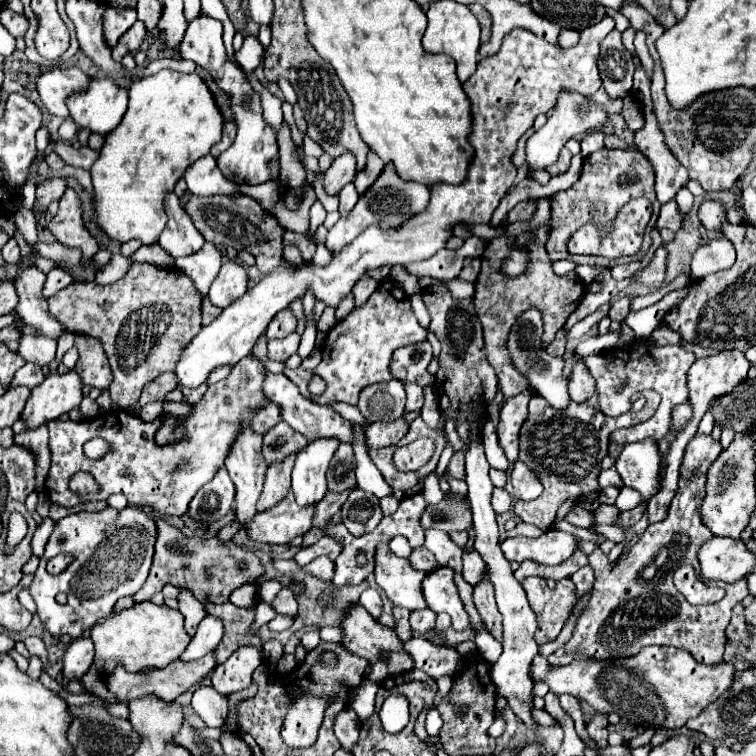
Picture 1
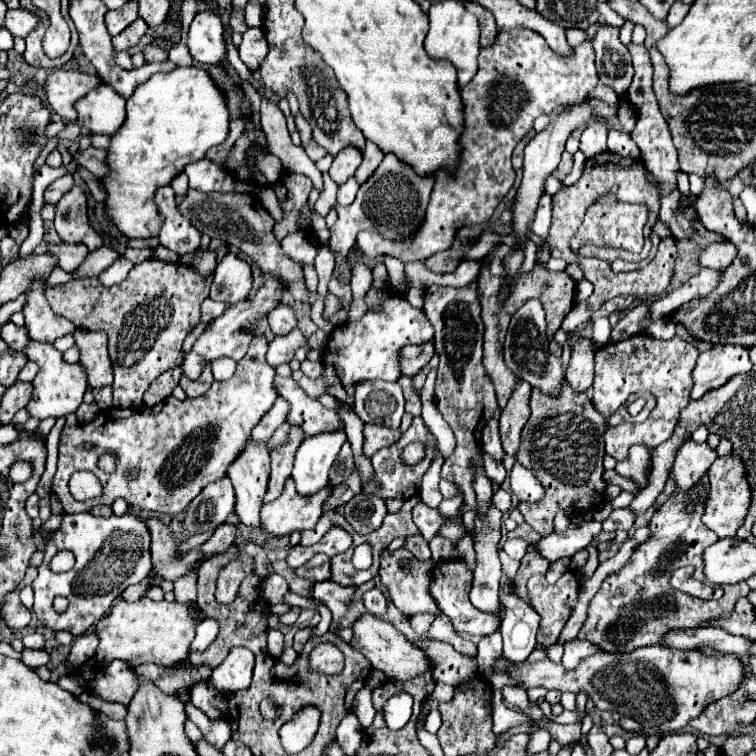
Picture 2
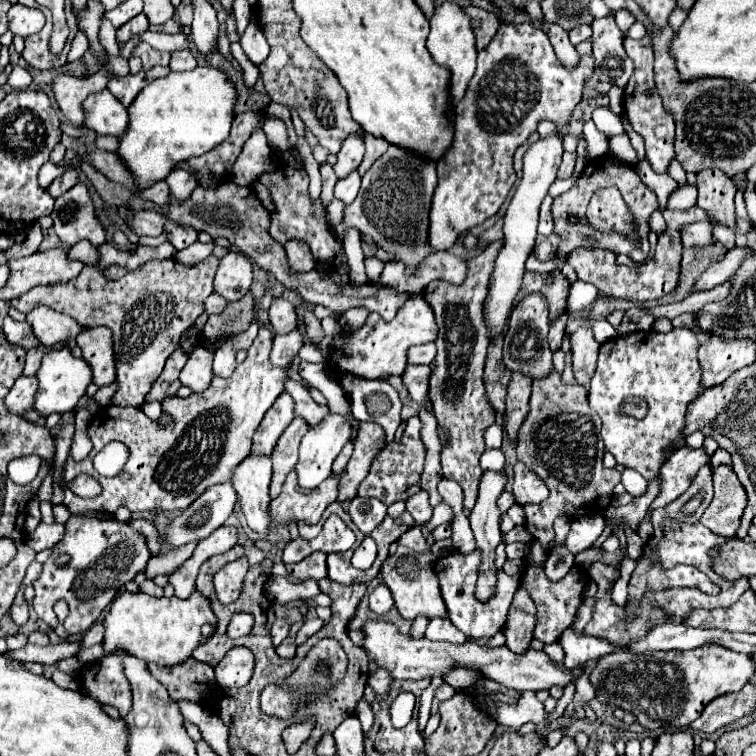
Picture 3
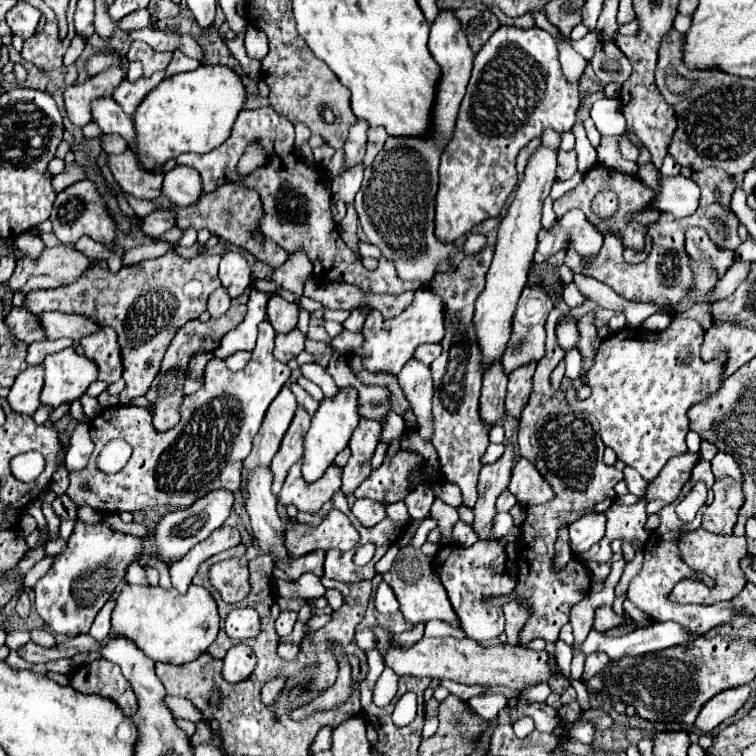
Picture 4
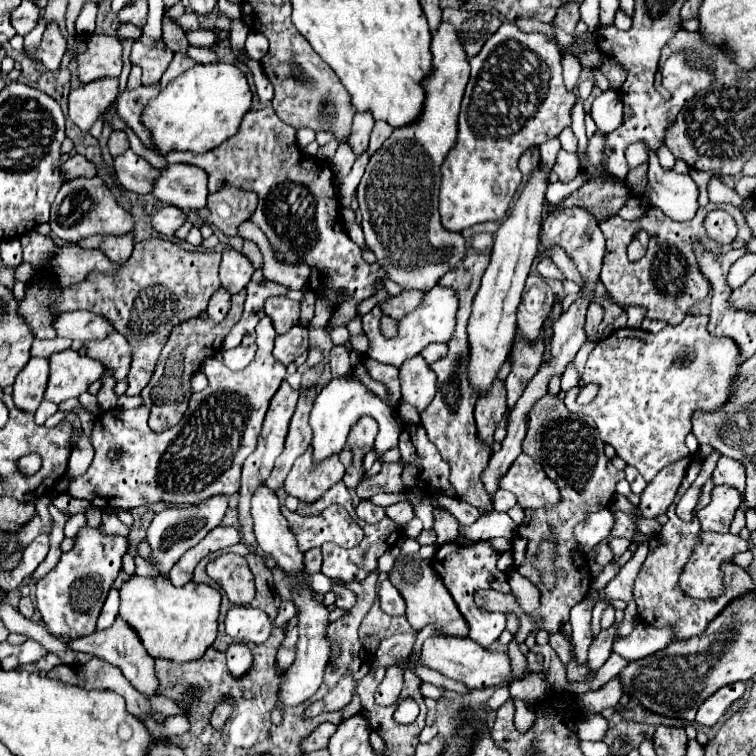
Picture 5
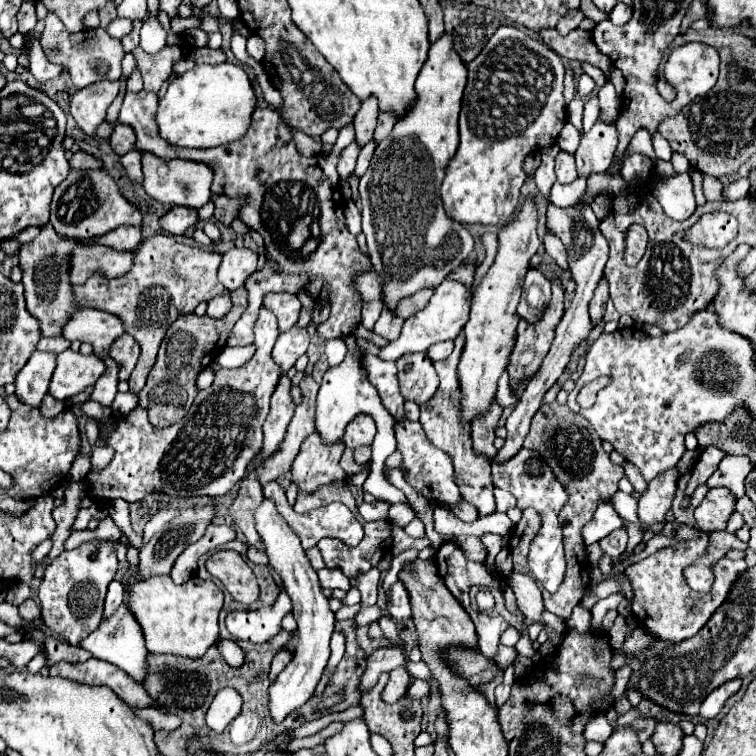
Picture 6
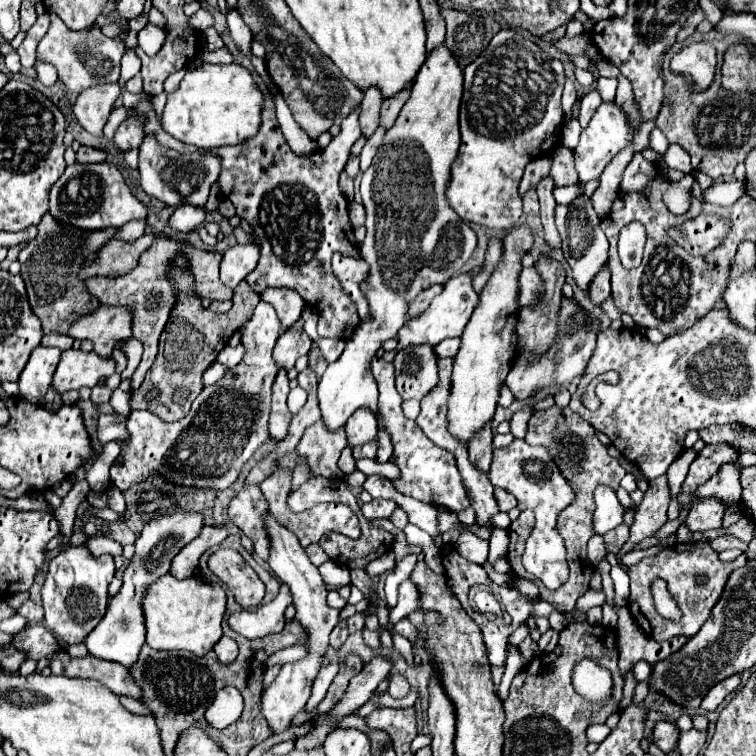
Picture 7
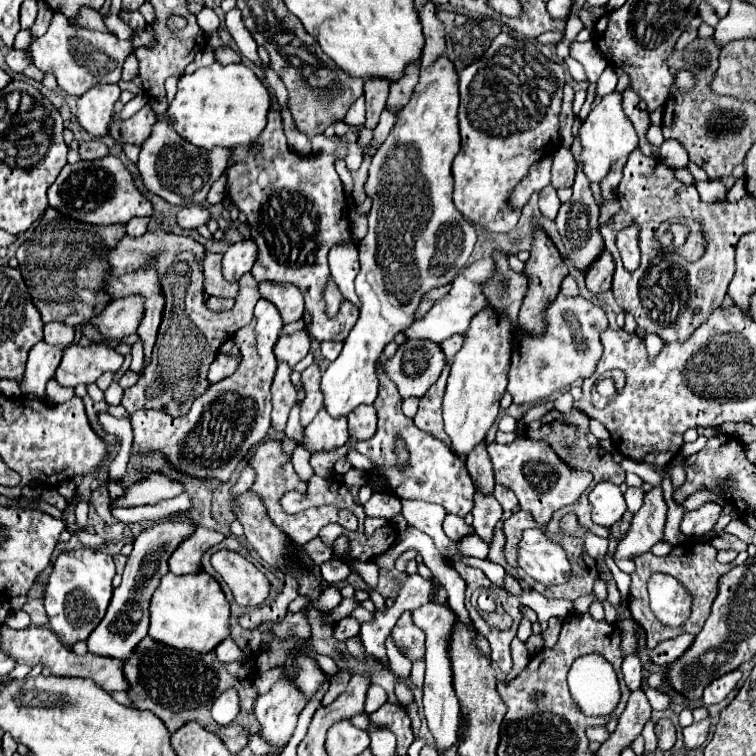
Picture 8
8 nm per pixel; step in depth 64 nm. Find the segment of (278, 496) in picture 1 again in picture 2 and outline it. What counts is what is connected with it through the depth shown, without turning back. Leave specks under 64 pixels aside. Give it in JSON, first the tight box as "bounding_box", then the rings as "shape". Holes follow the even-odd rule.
{"bounding_box":[264,426,304,504],"shape":[[[292,426],[288,442],[284,446],[276,448],[270,454],[270,458],[272,458],[272,470],[270,470],[270,478],[268,478],[268,490],[264,494],[264,504],[276,500],[282,494],[284,484],[290,478],[290,472],[292,472],[292,460],[294,460],[296,448],[300,446],[302,440],[304,440],[302,430],[298,426]]]}

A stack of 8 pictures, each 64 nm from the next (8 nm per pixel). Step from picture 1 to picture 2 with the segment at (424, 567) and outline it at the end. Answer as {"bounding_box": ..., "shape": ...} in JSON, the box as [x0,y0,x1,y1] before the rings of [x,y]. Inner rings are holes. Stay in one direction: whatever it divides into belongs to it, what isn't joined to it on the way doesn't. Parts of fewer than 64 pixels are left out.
{"bounding_box":[406,534,430,562],"shape":[[[418,534],[418,536],[410,536],[408,542],[406,542],[406,548],[416,556],[416,560],[424,562],[430,558],[430,548],[428,548],[428,542]]]}

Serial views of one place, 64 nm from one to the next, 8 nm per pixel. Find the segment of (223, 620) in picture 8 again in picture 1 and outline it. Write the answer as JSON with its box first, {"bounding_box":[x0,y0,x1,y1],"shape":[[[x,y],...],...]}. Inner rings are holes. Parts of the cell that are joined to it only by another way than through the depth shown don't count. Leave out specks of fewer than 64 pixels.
{"bounding_box":[90,602,190,674],"shape":[[[152,602],[134,604],[116,616],[108,616],[90,630],[90,638],[96,648],[94,666],[100,674],[114,672],[116,666],[124,666],[128,672],[140,672],[144,668],[166,668],[170,662],[186,650],[190,636],[184,630],[184,618],[178,610],[170,610],[166,604],[156,606]]]}

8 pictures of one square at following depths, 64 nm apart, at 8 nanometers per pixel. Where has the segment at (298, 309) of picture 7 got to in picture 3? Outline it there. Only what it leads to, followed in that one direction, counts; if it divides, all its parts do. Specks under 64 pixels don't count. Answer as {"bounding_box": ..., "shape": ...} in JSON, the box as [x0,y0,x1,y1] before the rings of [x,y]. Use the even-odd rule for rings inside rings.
{"bounding_box":[270,298,298,334],"shape":[[[276,298],[270,306],[270,324],[276,334],[292,332],[298,326],[294,306],[284,298]]]}

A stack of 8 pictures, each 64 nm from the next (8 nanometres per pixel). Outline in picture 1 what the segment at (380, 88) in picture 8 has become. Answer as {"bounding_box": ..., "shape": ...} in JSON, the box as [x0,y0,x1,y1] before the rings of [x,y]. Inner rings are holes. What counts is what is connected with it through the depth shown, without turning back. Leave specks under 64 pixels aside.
{"bounding_box":[324,154,356,196],"shape":[[[344,154],[340,158],[334,158],[332,166],[324,172],[324,190],[330,196],[338,196],[338,192],[344,188],[344,184],[352,182],[356,172],[356,158],[352,154]]]}

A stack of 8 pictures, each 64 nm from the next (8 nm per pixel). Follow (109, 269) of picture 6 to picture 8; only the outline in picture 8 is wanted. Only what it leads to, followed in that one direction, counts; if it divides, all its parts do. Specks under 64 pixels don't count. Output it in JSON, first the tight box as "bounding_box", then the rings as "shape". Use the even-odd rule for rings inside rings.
{"bounding_box":[108,230,260,418],"shape":[[[164,230],[146,232],[140,238],[124,236],[118,242],[118,246],[112,248],[112,252],[108,252],[108,264],[110,264],[108,272],[112,276],[134,272],[152,256],[158,256],[158,268],[160,268],[158,276],[166,294],[164,318],[158,330],[152,362],[148,364],[140,380],[132,388],[128,388],[122,398],[122,406],[128,412],[140,408],[154,408],[174,418],[184,416],[192,406],[192,402],[208,390],[210,384],[206,372],[218,354],[218,348],[252,320],[252,310],[260,300],[260,292],[250,272],[239,280],[234,318],[228,318],[226,312],[212,312],[206,308],[202,300],[202,274],[200,274],[204,252],[206,252],[204,246],[198,244],[196,240],[188,236],[176,236]]]}

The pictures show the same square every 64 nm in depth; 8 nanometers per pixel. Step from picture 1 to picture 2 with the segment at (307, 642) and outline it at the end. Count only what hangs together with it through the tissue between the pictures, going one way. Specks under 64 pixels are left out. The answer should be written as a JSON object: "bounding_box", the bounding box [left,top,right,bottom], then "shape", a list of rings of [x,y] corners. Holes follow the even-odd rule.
{"bounding_box":[310,606,332,638],"shape":[[[320,606],[318,608],[318,612],[320,612],[320,624],[312,630],[312,634],[310,634],[310,638],[316,638],[316,636],[320,636],[322,632],[328,632],[328,628],[330,628],[330,622],[332,622],[332,614],[330,614],[330,610],[326,608],[326,606]]]}

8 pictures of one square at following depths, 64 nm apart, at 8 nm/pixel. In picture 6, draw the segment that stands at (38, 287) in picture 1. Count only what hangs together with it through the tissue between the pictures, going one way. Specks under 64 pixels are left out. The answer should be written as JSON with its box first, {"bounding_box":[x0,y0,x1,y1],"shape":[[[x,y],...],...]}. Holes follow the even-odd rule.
{"bounding_box":[62,308,124,358],"shape":[[[90,308],[76,310],[62,328],[62,336],[66,340],[90,342],[94,346],[94,354],[100,358],[104,358],[112,340],[116,340],[120,334],[124,334],[124,328],[116,316]]]}

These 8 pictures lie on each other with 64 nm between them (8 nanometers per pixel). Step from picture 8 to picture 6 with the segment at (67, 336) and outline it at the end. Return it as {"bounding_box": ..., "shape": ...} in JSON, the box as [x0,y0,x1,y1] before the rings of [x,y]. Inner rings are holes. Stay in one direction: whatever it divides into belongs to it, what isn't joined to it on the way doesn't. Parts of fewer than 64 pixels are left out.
{"bounding_box":[36,336,70,354],"shape":[[[58,336],[58,338],[42,338],[38,342],[38,346],[36,346],[36,350],[40,350],[40,352],[52,352],[52,354],[60,354],[66,348],[70,348],[70,342],[64,340],[62,336]]]}

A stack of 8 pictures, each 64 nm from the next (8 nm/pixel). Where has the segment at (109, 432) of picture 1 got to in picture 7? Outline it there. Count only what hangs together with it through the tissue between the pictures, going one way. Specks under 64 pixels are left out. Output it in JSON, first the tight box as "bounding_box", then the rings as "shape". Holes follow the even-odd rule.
{"bounding_box":[110,302,280,494],"shape":[[[260,302],[242,334],[246,348],[244,360],[228,370],[216,384],[206,386],[194,400],[188,416],[168,424],[148,410],[132,410],[126,420],[128,438],[118,440],[122,450],[110,468],[110,488],[118,488],[124,494],[148,476],[162,476],[166,482],[184,488],[230,488],[246,460],[268,440],[270,388],[278,374],[272,348],[278,336],[280,320],[274,308]]]}

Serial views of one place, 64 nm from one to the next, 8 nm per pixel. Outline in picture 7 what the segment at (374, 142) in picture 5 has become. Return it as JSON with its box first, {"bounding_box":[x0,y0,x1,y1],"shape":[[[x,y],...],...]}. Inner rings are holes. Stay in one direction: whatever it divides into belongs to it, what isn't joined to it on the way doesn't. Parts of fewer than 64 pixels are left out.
{"bounding_box":[380,88,410,130],"shape":[[[406,88],[406,90],[398,92],[396,96],[384,100],[384,104],[382,104],[382,112],[380,112],[380,124],[384,124],[386,130],[392,128],[394,120],[398,118],[398,112],[402,110],[404,102],[408,100],[408,96],[410,96],[410,88]]]}

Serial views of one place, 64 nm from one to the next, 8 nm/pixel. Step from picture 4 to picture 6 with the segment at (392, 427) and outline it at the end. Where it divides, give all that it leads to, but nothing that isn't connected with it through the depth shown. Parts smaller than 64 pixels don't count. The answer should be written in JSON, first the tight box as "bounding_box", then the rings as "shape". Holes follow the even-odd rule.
{"bounding_box":[316,354,406,504],"shape":[[[346,354],[346,360],[334,368],[330,368],[324,378],[322,378],[322,386],[318,392],[318,400],[316,400],[316,432],[318,436],[324,440],[324,444],[336,444],[344,438],[344,430],[350,424],[350,420],[354,420],[358,414],[370,414],[378,426],[378,434],[374,437],[372,448],[371,473],[364,482],[364,492],[374,494],[376,498],[384,498],[390,504],[394,502],[406,502],[406,496],[398,488],[394,487],[390,482],[386,482],[382,470],[384,470],[384,460],[396,450],[396,438],[392,432],[392,416],[388,416],[388,410],[382,406],[380,396],[376,392],[376,388],[370,384],[366,370],[362,368],[362,360],[354,358],[352,354]]]}

